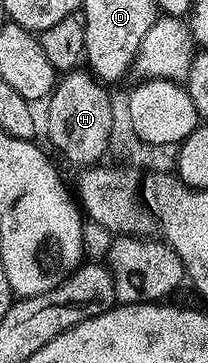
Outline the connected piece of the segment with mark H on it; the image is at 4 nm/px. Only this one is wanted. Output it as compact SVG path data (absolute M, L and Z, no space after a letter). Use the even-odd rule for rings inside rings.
M71 69L57 81L45 107L45 126L50 142L75 166L93 166L110 147L111 124L117 121L108 88L92 71Z

